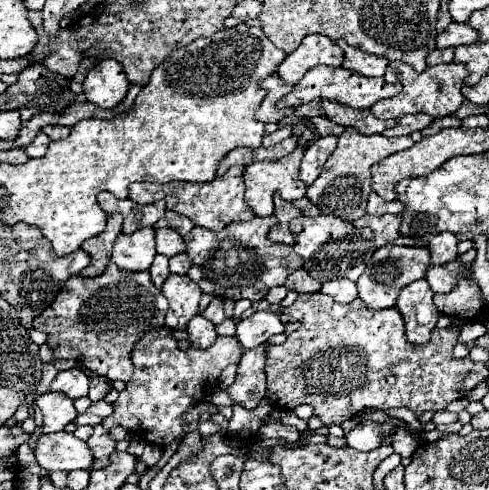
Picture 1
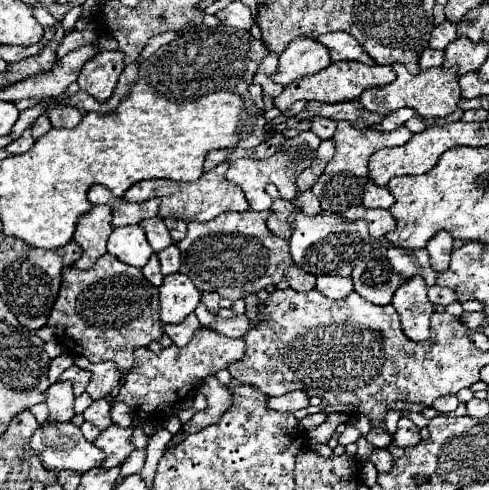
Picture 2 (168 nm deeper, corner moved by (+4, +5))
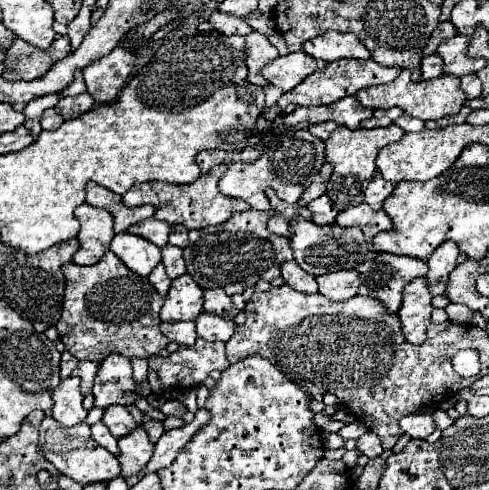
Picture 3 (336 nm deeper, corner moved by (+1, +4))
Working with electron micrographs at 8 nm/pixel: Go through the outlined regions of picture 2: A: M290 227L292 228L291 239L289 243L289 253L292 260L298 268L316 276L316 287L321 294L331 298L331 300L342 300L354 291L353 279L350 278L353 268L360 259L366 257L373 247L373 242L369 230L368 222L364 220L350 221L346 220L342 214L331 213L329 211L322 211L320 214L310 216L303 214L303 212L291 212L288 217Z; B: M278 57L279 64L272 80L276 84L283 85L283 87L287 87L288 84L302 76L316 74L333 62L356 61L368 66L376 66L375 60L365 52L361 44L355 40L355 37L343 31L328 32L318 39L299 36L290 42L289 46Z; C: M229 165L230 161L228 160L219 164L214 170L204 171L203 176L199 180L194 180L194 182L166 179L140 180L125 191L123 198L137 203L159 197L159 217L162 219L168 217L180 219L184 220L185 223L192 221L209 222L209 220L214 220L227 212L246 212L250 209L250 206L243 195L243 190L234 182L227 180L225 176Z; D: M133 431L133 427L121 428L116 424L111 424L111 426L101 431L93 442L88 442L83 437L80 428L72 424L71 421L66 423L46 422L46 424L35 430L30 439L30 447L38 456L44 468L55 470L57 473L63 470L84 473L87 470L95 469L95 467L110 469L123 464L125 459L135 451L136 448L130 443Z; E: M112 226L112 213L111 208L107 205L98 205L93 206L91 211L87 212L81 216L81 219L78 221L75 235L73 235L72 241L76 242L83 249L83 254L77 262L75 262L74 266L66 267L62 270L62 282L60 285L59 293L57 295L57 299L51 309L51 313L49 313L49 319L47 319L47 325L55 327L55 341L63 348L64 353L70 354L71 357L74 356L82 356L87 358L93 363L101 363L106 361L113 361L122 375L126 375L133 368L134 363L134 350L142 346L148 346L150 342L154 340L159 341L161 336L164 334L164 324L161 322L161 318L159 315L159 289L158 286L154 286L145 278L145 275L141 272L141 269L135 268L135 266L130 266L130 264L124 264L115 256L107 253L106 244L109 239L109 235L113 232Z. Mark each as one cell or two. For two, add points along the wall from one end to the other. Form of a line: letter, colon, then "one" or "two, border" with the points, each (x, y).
A: two, border (316, 277), (321, 274), (349, 277)
B: two, border (318, 39), (327, 48), (331, 62)
C: one
D: two, border (92, 443), (104, 453), (102, 466)
E: two, border (106, 253), (103, 253), (86, 269), (74, 266)

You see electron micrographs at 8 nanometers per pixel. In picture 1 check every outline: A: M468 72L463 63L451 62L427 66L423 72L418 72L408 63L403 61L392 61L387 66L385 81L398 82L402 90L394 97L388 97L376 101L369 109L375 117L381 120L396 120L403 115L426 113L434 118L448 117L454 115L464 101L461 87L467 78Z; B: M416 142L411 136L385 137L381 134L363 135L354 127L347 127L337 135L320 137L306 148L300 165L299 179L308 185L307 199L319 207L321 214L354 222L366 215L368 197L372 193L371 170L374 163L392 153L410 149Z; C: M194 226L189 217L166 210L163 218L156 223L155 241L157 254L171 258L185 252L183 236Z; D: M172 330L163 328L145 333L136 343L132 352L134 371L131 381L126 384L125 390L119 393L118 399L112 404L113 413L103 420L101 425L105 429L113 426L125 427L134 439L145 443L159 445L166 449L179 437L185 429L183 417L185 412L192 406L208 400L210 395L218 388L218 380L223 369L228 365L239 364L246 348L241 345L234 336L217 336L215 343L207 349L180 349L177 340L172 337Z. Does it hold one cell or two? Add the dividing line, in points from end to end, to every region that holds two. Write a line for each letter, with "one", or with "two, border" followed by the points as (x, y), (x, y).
A: one
B: two, border (338, 137), (337, 144), (324, 162), (321, 172), (308, 186)
C: two, border (155, 227), (168, 226), (182, 236)
D: one

